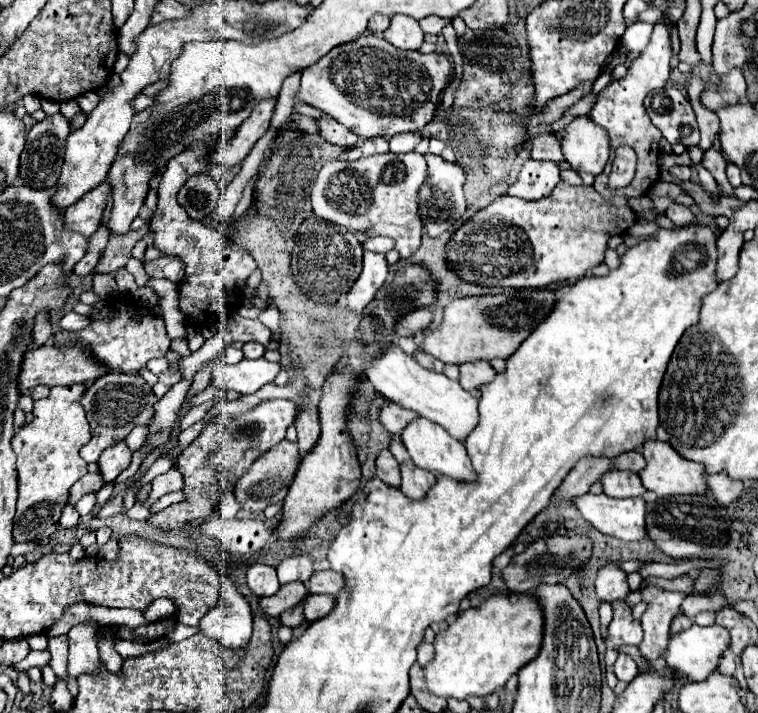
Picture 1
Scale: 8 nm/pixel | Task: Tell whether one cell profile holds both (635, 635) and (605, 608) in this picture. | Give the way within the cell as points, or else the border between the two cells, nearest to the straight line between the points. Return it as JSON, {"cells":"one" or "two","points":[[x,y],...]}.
{"cells":"two","points":[[605,639],[608,637],[608,626],[614,618],[614,610],[612,603]]}

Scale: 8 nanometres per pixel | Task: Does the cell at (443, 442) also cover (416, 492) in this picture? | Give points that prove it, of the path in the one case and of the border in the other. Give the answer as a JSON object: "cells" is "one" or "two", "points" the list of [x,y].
{"cells":"two","points":[[399,436],[414,464],[437,475]]}

